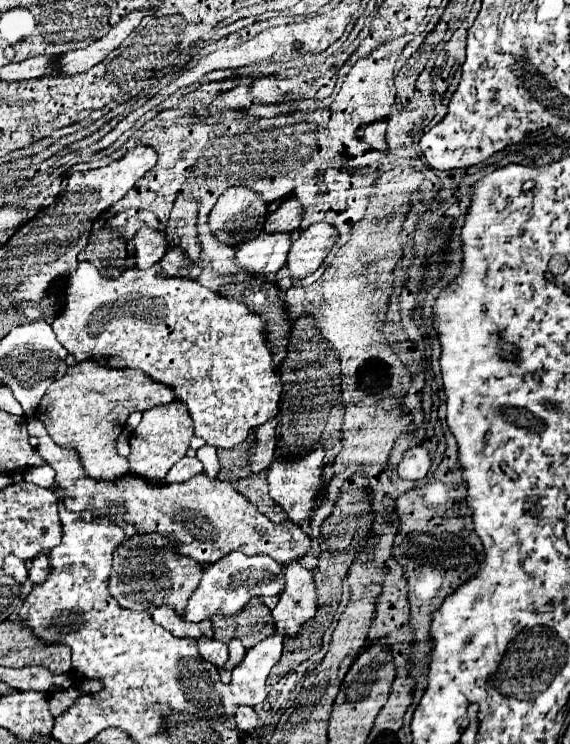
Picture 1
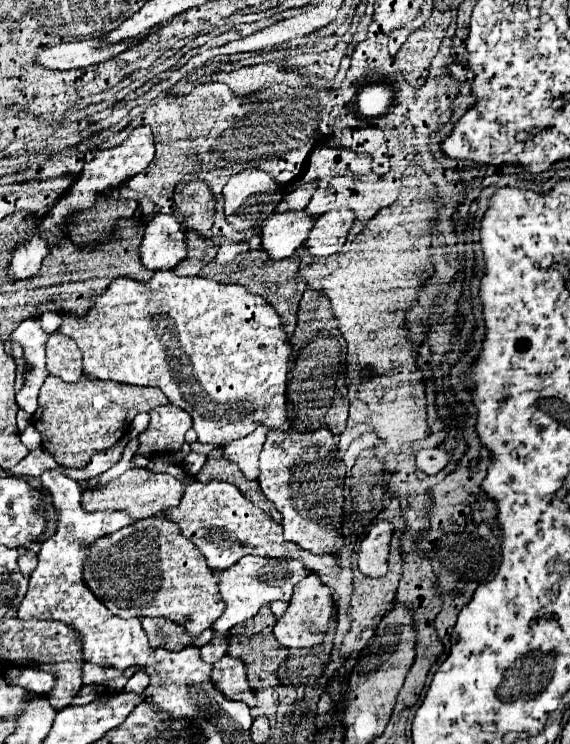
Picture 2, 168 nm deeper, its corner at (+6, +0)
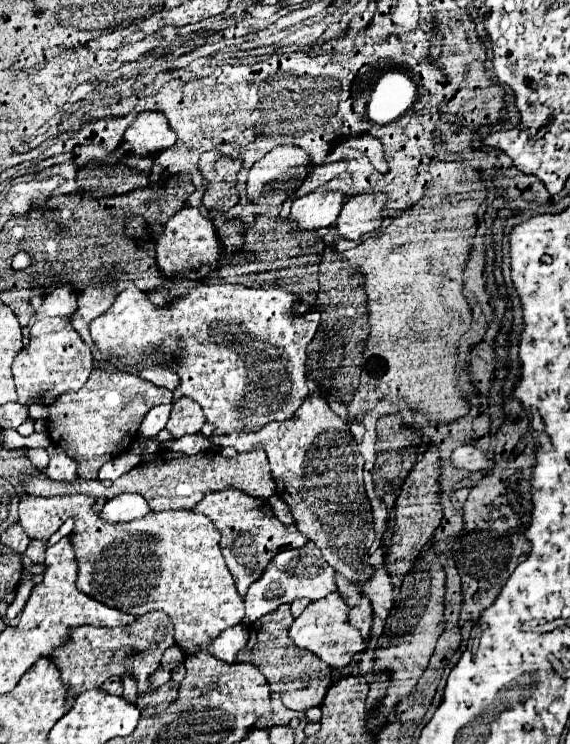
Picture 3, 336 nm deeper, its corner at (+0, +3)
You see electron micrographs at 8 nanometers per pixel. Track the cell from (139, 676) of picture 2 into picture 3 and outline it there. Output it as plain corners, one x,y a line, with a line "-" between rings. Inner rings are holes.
159,667
157,671
153,671
153,673
149,675
149,689
153,691
153,689
157,689
157,687
161,687
161,685
167,683
169,679
171,679
171,673

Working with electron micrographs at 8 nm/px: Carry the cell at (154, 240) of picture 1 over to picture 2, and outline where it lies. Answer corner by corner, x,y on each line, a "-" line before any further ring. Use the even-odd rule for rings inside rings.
155,214
145,228
141,258
149,270
173,270
187,256
183,224
169,214

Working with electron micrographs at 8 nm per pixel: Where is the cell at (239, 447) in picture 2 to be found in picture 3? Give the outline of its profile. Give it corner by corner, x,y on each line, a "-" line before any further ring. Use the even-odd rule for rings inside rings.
261,447
251,449
247,453
237,453
235,457
223,457
217,451
203,451
197,455
183,455
183,453
173,453
167,449
159,449
157,457
149,463
139,463
137,467
133,467
129,473
121,475
117,481
113,481
109,487
105,487
99,479
77,479
73,483
57,483
51,481
47,475
39,475
39,477
27,477
23,479
23,489
29,495
52,497
62,495
89,495
95,499
113,499
121,493
137,493
141,497
145,497
145,501
149,503
151,511
167,511
167,509
193,509
193,505
197,505
197,501
201,501
201,497
209,491
217,491
217,489
227,489
229,485
233,485
235,489
241,489
243,493
251,495
251,497
261,497
261,499
269,499
275,493
275,485
273,485
273,477
271,477
271,469
267,463
267,455

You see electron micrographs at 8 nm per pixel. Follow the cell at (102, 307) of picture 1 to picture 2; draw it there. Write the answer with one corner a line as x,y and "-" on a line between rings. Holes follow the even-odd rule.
157,270
155,276
149,282
135,282
135,280
125,280
125,278
115,278
111,286
105,290
105,294
95,296
95,306
89,310
85,317
65,318
63,326
59,328
61,334
71,336
77,346
81,348
83,354
83,368
87,368
87,374
97,376
99,380
113,380
121,384
137,384
137,386
157,386
163,390
163,394
169,398
171,404
187,410
193,416
193,428
197,430
197,436
205,444
215,444
215,446
225,446
233,440
239,440
247,434
251,434
257,426
269,426
269,428
279,428
287,420
287,362
291,356
291,344
287,334
283,334
283,324
275,308
257,294
247,292
239,284
219,284
209,278
201,276
177,276
171,270

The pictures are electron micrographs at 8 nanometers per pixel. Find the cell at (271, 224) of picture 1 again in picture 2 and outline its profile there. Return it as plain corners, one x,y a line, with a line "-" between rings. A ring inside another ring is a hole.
307,182
303,186
299,186
297,190
293,190
291,194
287,194
279,206
277,212
289,212
289,210
305,210
307,200
311,200
311,192
315,192
315,182

